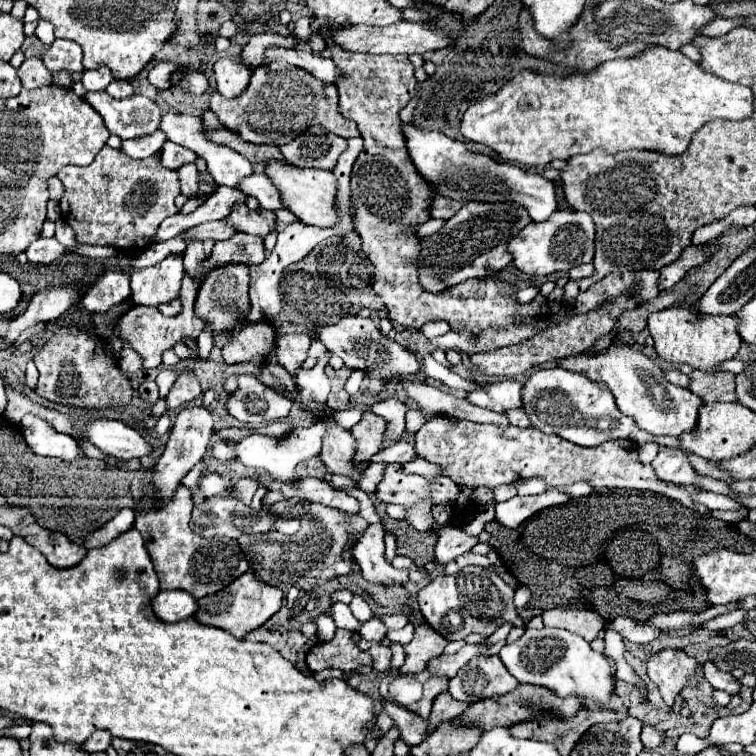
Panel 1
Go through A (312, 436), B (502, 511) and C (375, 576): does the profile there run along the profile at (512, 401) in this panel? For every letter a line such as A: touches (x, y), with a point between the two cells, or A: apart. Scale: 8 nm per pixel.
A: apart
B: apart
C: apart

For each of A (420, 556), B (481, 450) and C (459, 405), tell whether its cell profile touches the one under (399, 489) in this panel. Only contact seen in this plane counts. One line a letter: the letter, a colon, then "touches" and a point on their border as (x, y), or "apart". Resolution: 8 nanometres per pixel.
A: touches (415, 528)
B: touches (455, 485)
C: apart

